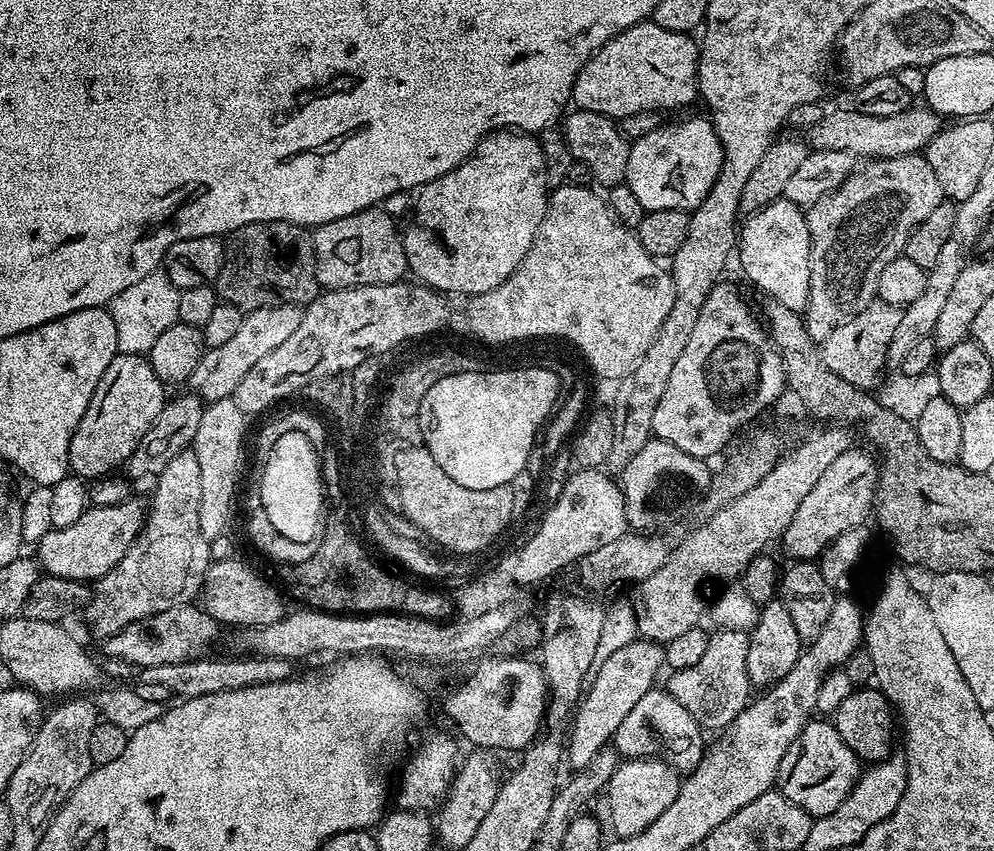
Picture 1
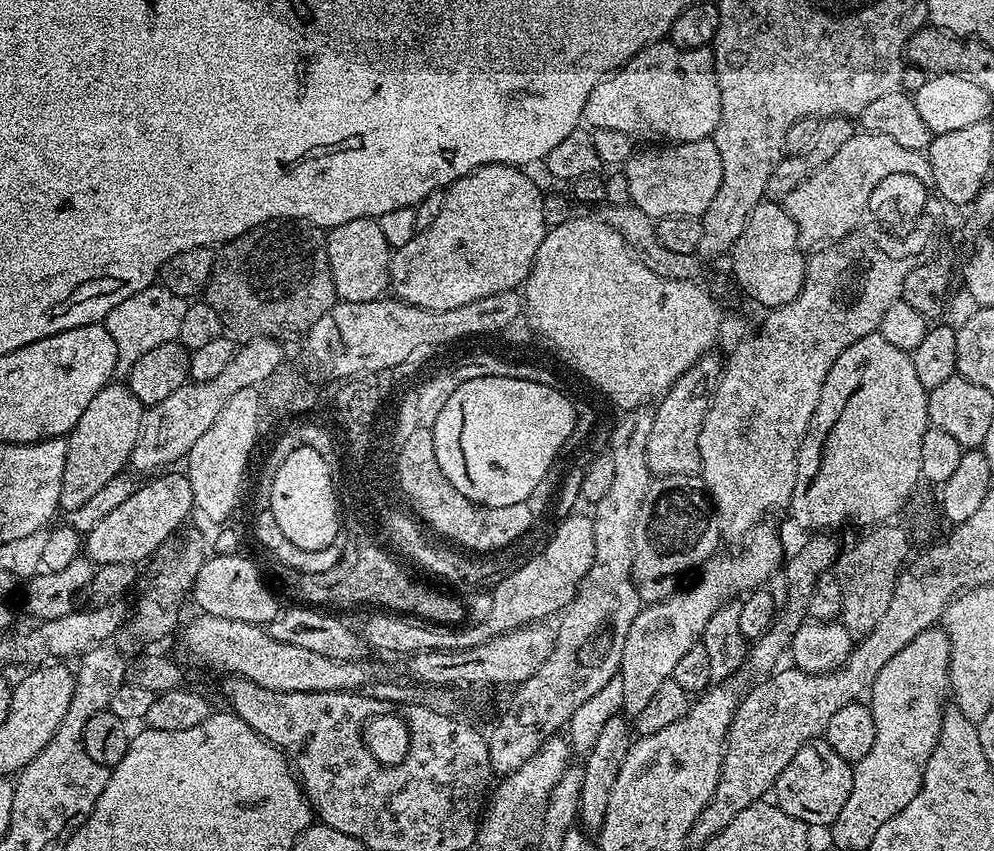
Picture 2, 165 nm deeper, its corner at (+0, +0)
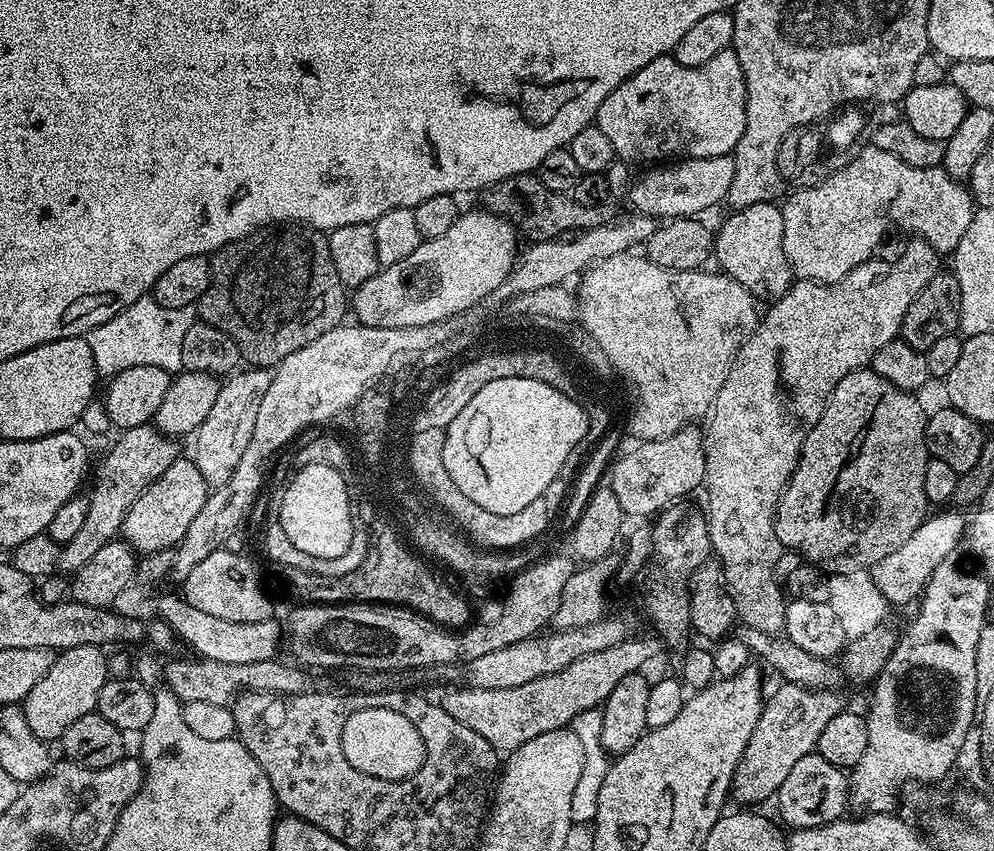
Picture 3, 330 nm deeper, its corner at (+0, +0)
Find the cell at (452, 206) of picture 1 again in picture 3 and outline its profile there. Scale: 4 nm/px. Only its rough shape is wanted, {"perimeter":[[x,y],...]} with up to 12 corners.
{"perimeter":[[461,211],[350,300],[383,328],[438,326],[516,263],[503,216]]}

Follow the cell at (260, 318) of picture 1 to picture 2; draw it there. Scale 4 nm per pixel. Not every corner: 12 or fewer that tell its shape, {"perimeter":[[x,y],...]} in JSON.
{"perimeter":[[249,340],[218,378],[183,384],[144,413],[131,471],[183,461],[238,390],[284,360]]}

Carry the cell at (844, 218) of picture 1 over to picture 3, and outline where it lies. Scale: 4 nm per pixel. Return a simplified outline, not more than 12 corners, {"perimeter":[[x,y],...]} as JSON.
{"perimeter":[[933,260],[796,280],[703,425],[708,537],[739,623],[776,634],[776,507],[846,374]]}

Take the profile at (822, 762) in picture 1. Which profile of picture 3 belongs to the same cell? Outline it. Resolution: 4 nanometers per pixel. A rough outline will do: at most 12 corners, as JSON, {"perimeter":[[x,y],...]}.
{"perimeter":[[819,754],[803,756],[776,791],[789,829],[845,815],[850,780]]}

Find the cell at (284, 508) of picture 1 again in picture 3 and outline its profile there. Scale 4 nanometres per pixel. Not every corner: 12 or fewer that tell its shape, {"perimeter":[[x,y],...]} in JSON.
{"perimeter":[[327,462],[292,476],[286,538],[330,560],[348,544],[346,482]]}

